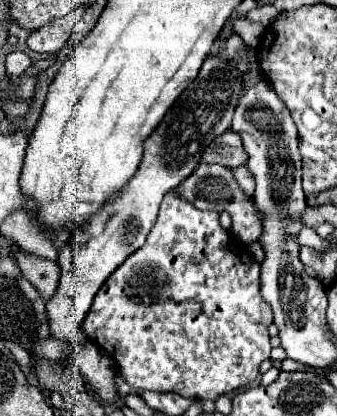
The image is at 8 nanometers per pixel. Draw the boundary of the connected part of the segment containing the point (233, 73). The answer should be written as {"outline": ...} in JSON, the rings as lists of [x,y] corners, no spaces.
{"outline":[[[231,37],[225,47],[225,59],[205,59],[199,77],[195,77],[195,81],[191,81],[191,85],[179,95],[179,101],[175,101],[175,105],[167,111],[167,117],[163,117],[159,129],[147,137],[143,145],[143,161],[139,163],[135,177],[131,177],[131,181],[119,189],[119,197],[115,197],[115,201],[107,201],[107,205],[99,209],[99,215],[95,213],[95,217],[91,217],[83,229],[73,231],[69,241],[59,249],[57,263],[61,267],[61,279],[55,295],[45,305],[51,333],[57,339],[75,345],[75,353],[83,349],[79,325],[87,315],[99,285],[107,281],[107,277],[125,261],[125,257],[135,253],[135,249],[145,243],[147,233],[155,225],[163,195],[175,189],[179,181],[185,181],[193,173],[195,165],[199,165],[203,149],[231,127],[233,111],[241,97],[243,75],[247,73],[249,65],[257,61],[255,49],[251,59],[241,61],[241,49],[237,47],[243,45],[245,41],[241,41],[241,37]]]}

